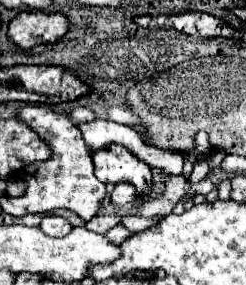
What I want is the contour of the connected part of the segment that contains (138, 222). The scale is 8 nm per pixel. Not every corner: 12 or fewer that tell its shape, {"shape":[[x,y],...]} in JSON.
{"shape":[[128,215],[120,221],[128,231],[142,231],[156,223],[142,215]]}

